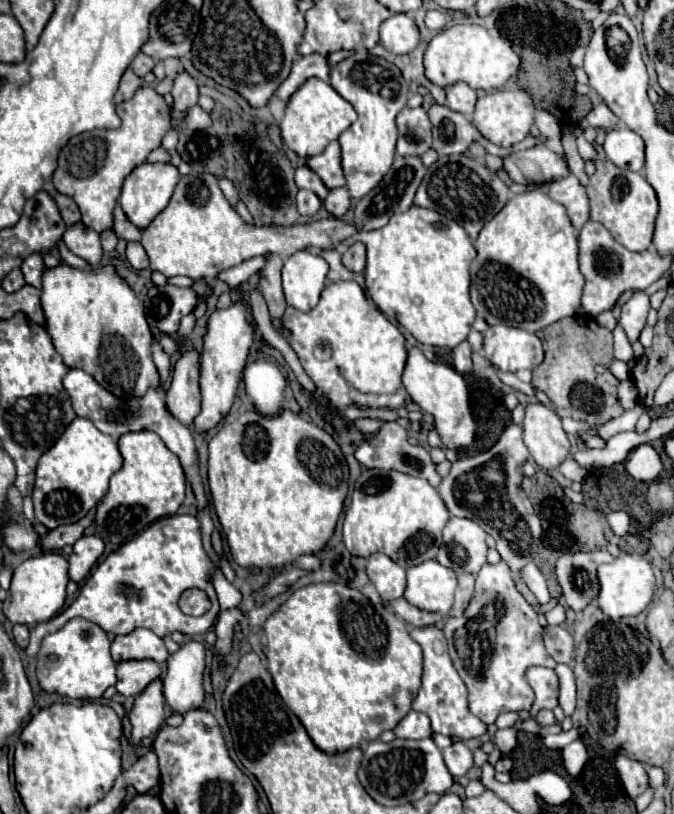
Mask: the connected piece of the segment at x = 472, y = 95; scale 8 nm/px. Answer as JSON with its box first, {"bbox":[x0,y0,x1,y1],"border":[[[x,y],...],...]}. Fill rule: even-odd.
{"bbox":[445,82,477,116],"border":[[[457,82],[457,84],[451,84],[445,88],[447,92],[447,106],[455,112],[461,112],[465,116],[473,114],[473,108],[475,108],[475,102],[477,102],[477,92],[465,84],[465,82]]]}

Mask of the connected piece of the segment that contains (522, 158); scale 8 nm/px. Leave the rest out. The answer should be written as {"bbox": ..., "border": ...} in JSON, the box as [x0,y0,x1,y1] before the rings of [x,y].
{"bbox":[503,144,569,184],"border":[[[537,144],[531,150],[515,152],[503,160],[503,168],[513,182],[521,184],[547,184],[569,176],[567,156],[549,150],[545,144]]]}

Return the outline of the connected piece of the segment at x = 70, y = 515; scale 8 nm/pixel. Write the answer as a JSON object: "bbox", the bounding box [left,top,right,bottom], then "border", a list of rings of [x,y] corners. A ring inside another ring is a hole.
{"bbox":[33,418,123,530],"border":[[[75,418],[51,450],[37,464],[37,480],[33,488],[33,504],[37,520],[53,530],[63,524],[75,524],[93,510],[109,490],[111,476],[121,470],[123,456],[109,436],[99,432],[91,420]]]}

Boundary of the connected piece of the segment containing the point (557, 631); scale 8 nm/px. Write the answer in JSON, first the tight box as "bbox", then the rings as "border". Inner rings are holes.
{"bbox":[543,624,575,664],"border":[[[547,624],[545,630],[543,630],[543,642],[545,642],[545,648],[553,656],[555,662],[569,664],[573,660],[575,644],[573,644],[569,630],[565,630],[563,626]]]}

